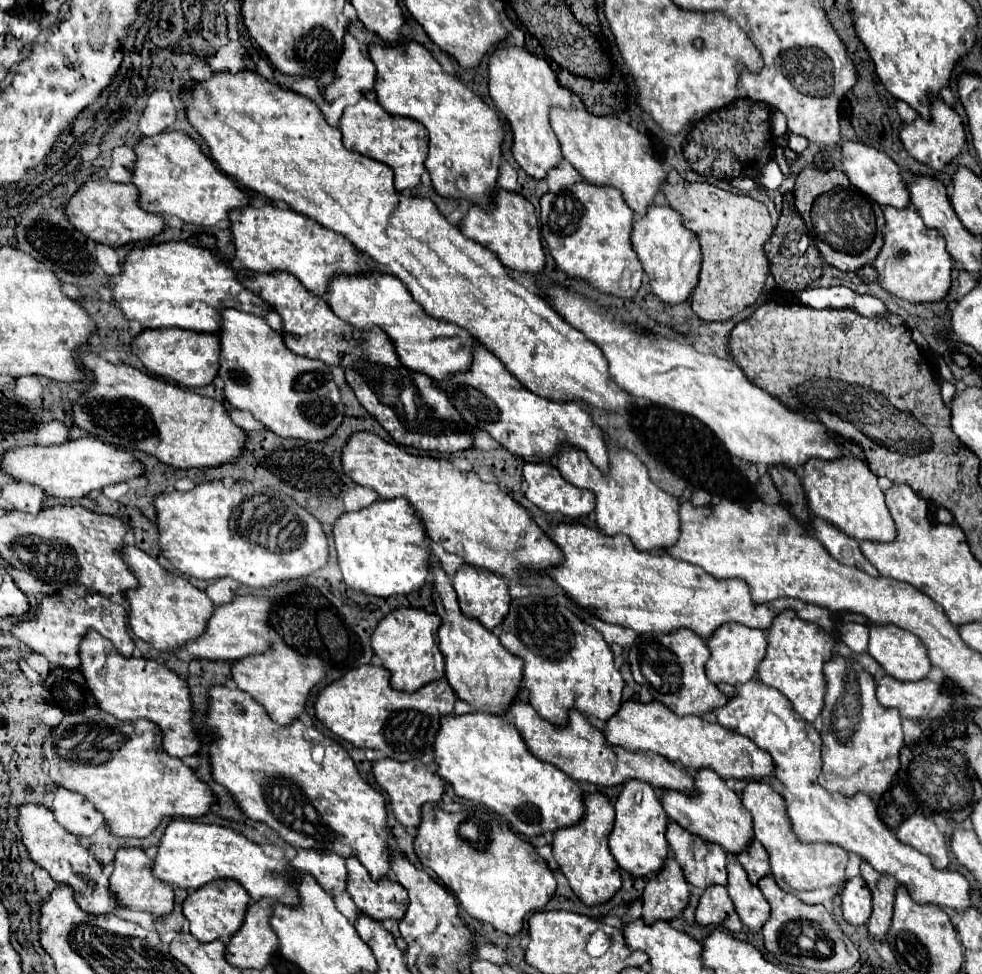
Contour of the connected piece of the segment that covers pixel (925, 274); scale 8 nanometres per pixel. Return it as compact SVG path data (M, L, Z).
M884 208L886 218L886 236L884 246L874 262L878 272L878 284L898 298L908 302L936 302L942 300L950 288L950 272L952 272L952 256L946 250L946 242L938 230L926 228L920 214L912 208Z

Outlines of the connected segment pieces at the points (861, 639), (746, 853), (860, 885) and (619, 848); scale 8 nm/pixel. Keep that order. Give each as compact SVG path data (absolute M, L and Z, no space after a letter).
M844 622L840 624L840 640L854 652L862 654L868 648L868 624L864 622Z
M750 844L746 846L746 850L742 850L740 854L734 854L734 858L744 866L744 870L748 872L750 882L758 882L762 876L770 874L770 864L768 864L768 854L764 850L764 846L758 844Z
M856 876L844 884L842 890L842 914L844 920L852 926L866 924L872 912L872 894L866 886L866 882Z
M628 780L624 784L614 808L616 808L616 820L614 820L610 838L608 838L614 860L620 864L620 868L630 872L632 876L656 874L668 856L668 844L666 844L668 816L662 810L656 790L652 786L648 786L646 782Z

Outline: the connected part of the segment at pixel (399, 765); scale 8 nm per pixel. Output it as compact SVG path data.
M380 758L380 760L374 760L372 774L376 778L376 784L386 792L392 814L404 826L418 826L420 824L420 806L426 802L434 802L434 804L440 802L442 792L444 792L442 778L430 766L416 762L416 760L399 762L392 758Z

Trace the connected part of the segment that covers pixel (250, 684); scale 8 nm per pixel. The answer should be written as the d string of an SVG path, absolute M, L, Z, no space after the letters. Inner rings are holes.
M270 644L270 648L264 654L252 654L248 658L242 658L232 664L232 680L234 684L248 692L260 706L266 710L266 714L278 722L278 724L290 724L298 714L304 710L308 692L314 684L318 684L324 678L326 670L316 656L302 656L288 648L286 644Z

